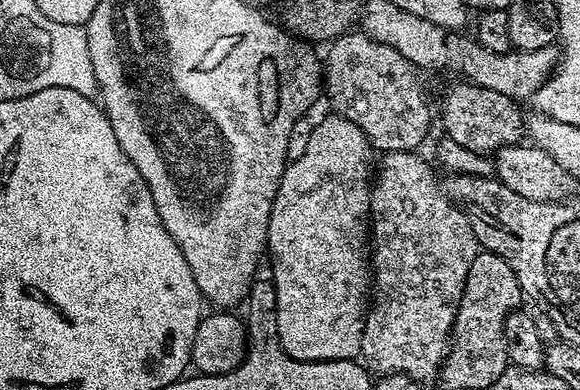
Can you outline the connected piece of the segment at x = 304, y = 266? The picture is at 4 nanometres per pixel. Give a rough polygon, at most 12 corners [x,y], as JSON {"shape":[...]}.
{"shape":[[330,113],[272,201],[278,341],[357,360],[372,148]]}

